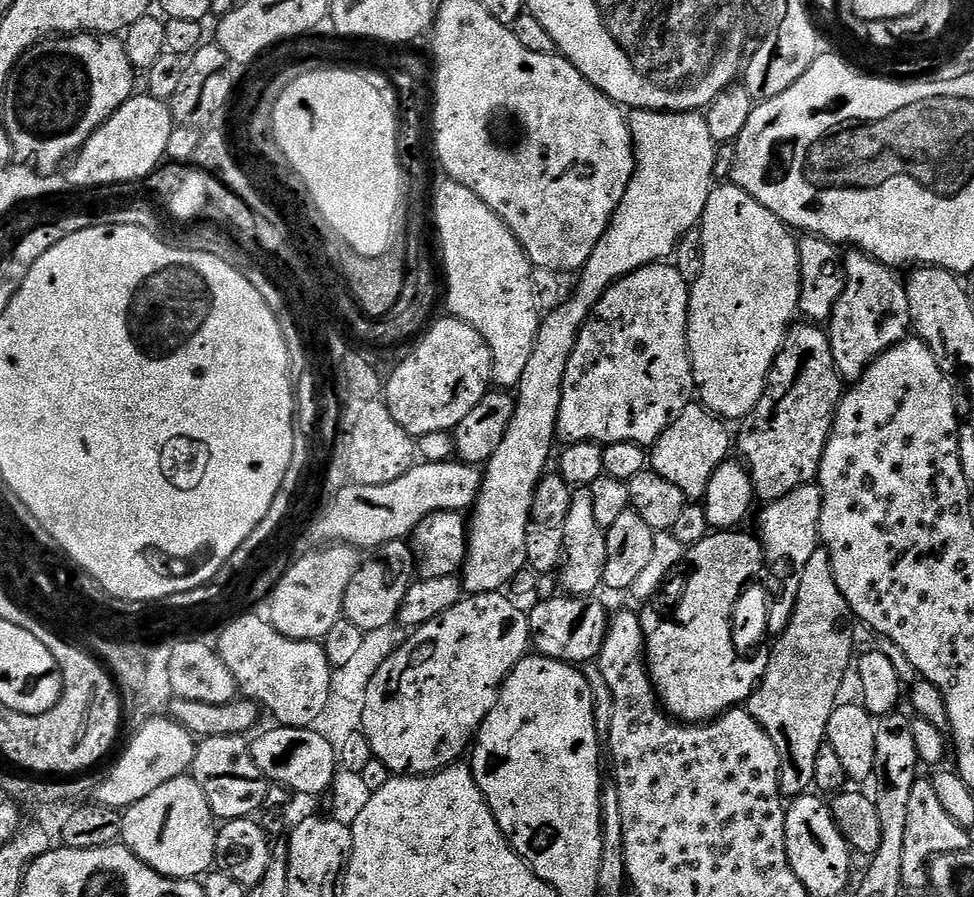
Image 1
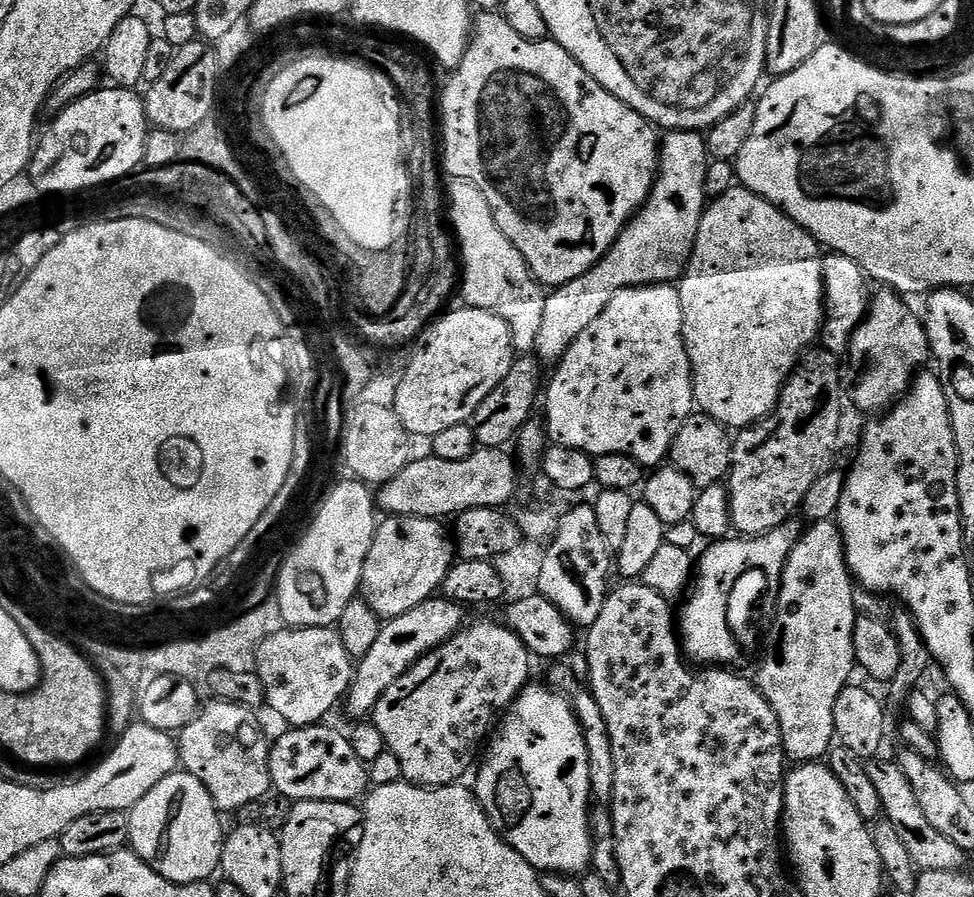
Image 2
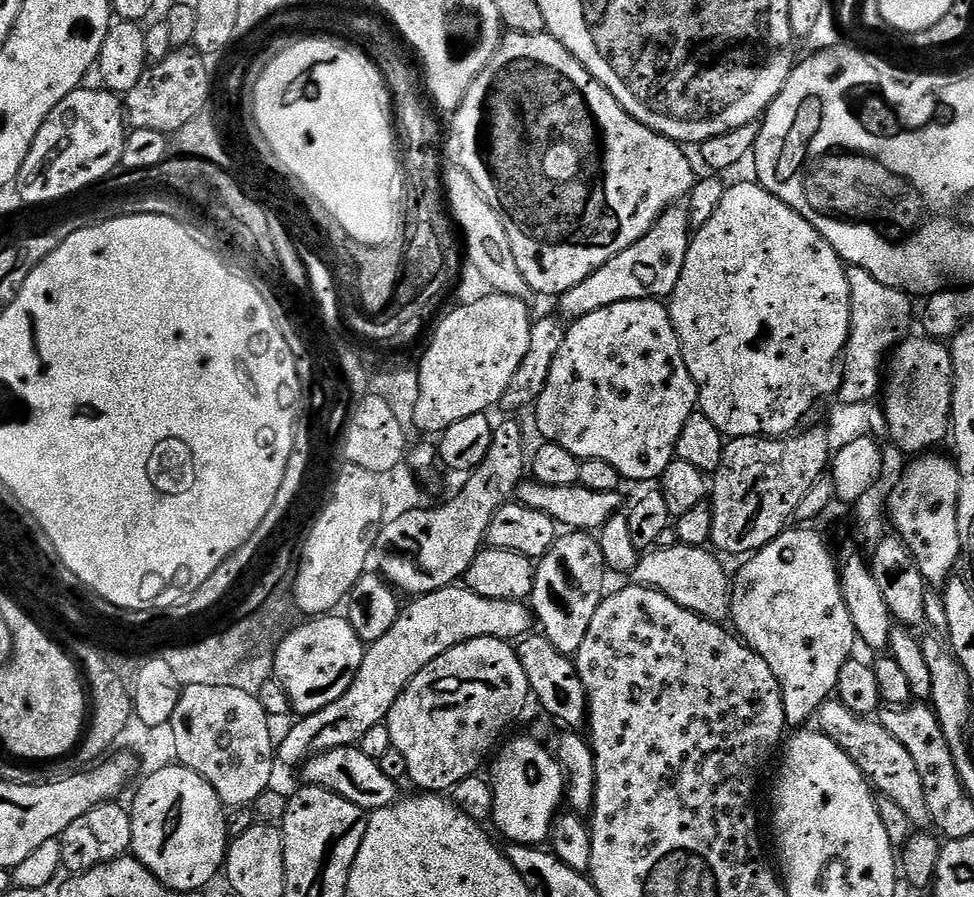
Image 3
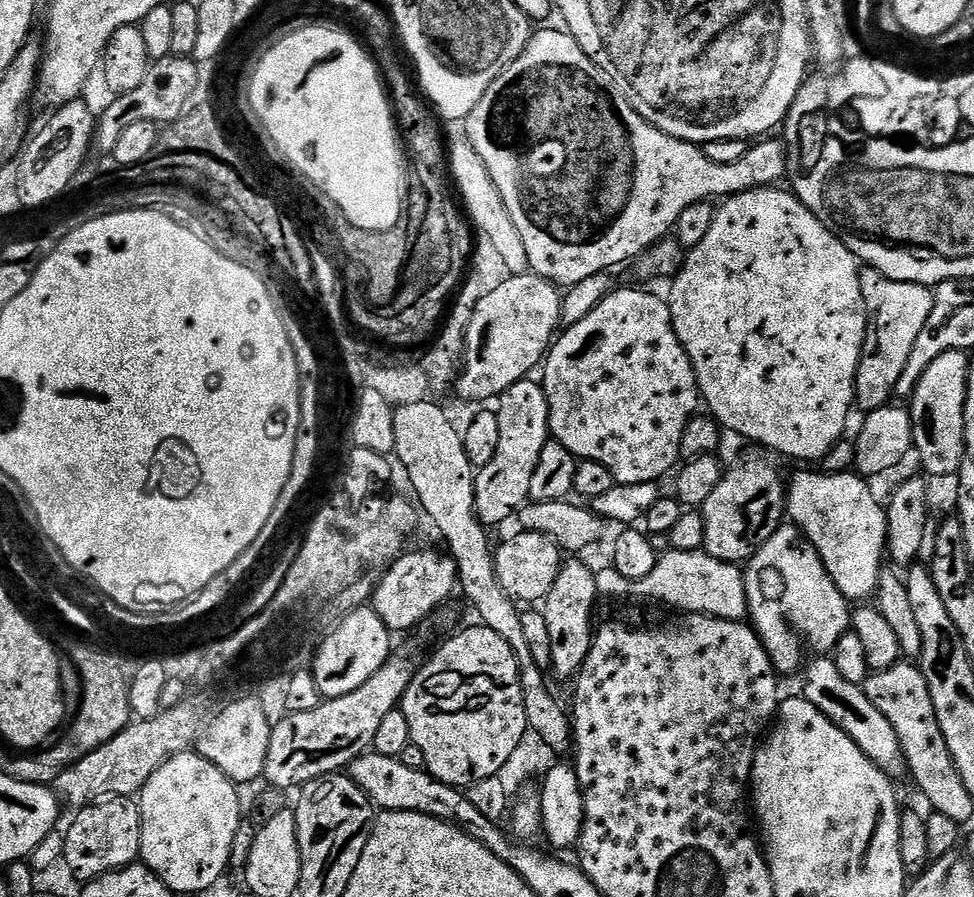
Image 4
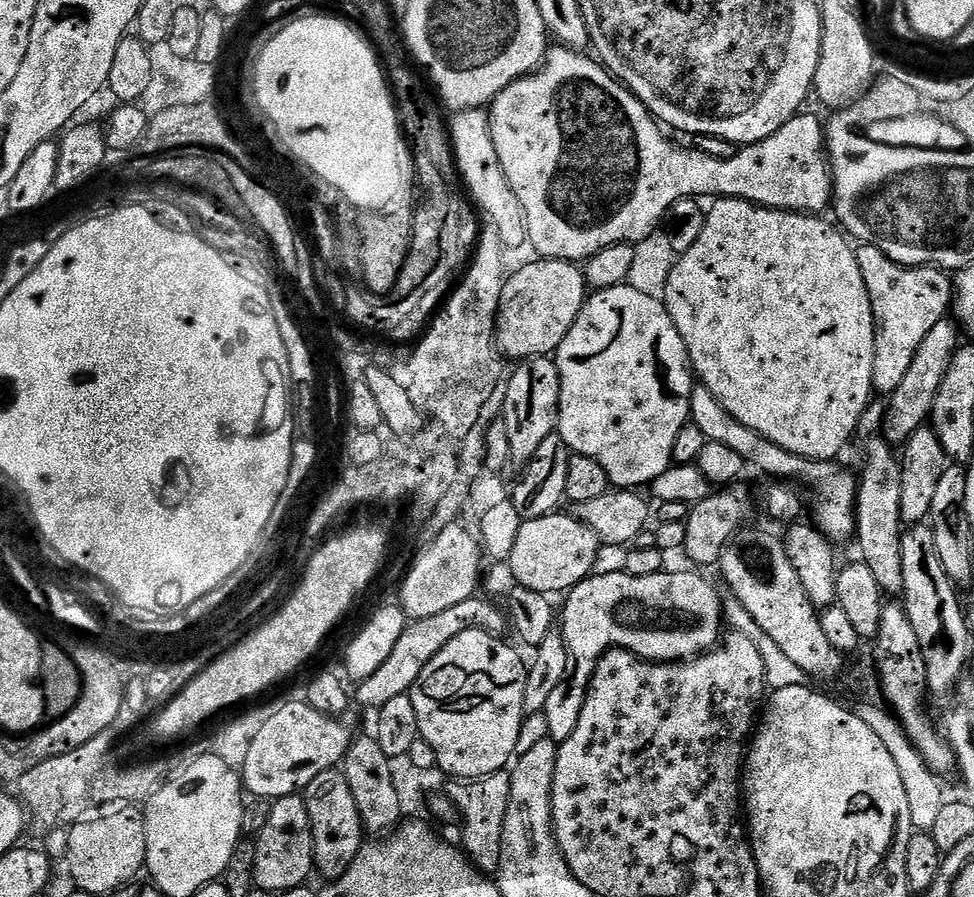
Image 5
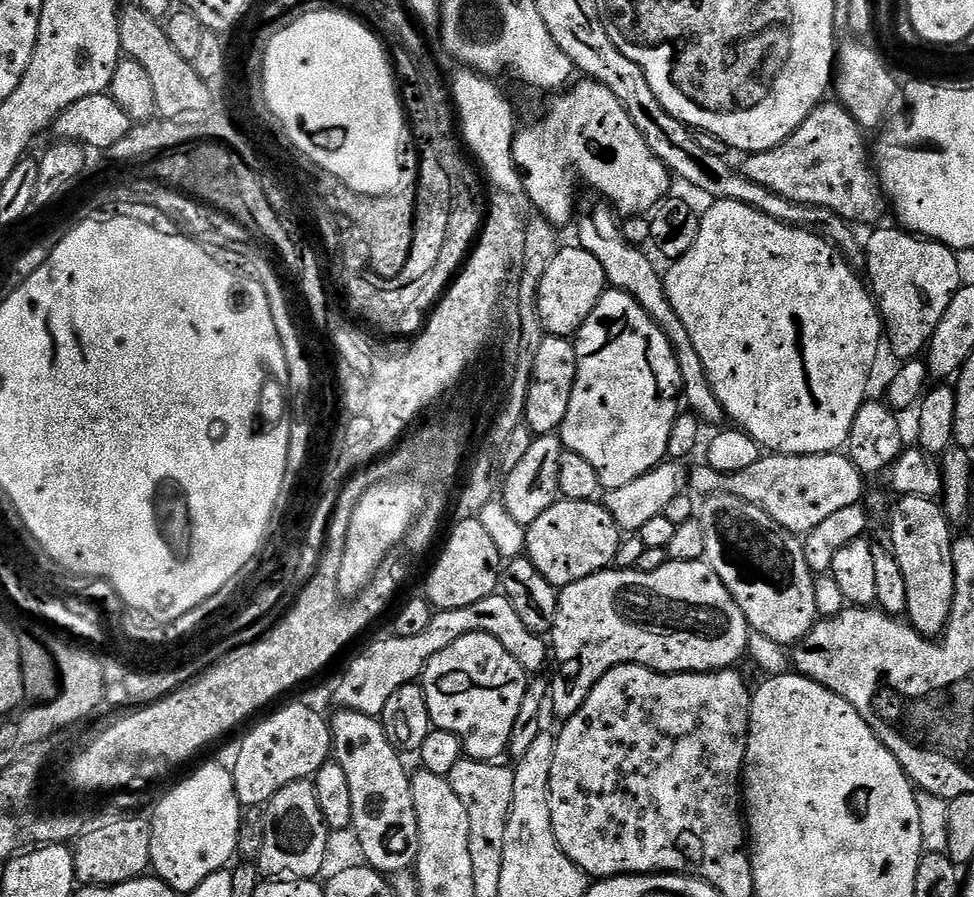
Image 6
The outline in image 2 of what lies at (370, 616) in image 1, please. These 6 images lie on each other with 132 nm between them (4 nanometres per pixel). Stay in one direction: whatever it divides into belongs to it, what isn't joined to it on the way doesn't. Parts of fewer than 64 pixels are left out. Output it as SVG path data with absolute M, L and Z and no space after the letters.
M393 515L384 519L388 520L381 519L376 525L373 545L370 546L365 566L362 567L359 595L381 621L387 622L398 618L398 614L406 614L406 610L414 610L414 606L433 599L443 589L446 574L454 563L454 540L449 529L447 532L440 525L443 523L439 519Z

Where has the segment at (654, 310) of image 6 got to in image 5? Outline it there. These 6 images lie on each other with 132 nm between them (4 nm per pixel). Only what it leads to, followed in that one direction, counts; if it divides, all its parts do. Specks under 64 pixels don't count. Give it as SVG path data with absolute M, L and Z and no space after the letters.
M703 386L692 389L690 398L690 423L702 430L705 441L718 442L722 446L735 450L749 469L757 468L764 476L772 476L776 482L799 482L801 485L809 484L816 491L816 505L811 505L810 512L816 515L815 527L819 528L829 541L836 540L851 541L856 534L856 489L858 480L855 475L851 476L840 462L829 462L826 460L807 460L805 456L794 454L790 450L782 450L770 438L762 438L754 430L742 426L714 394Z

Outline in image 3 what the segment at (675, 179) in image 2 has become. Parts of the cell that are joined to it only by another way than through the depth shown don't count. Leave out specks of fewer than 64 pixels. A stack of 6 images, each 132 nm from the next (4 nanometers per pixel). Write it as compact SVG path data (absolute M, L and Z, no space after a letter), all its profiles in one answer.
M668 207L654 222L652 229L638 242L634 242L634 246L622 250L617 256L610 258L610 262L594 270L594 274L578 282L578 286L566 290L559 297L559 311L569 321L574 321L582 319L586 314L606 310L618 302L671 297L678 286L682 266L686 266L686 254L692 244L693 235L694 229L687 207Z

